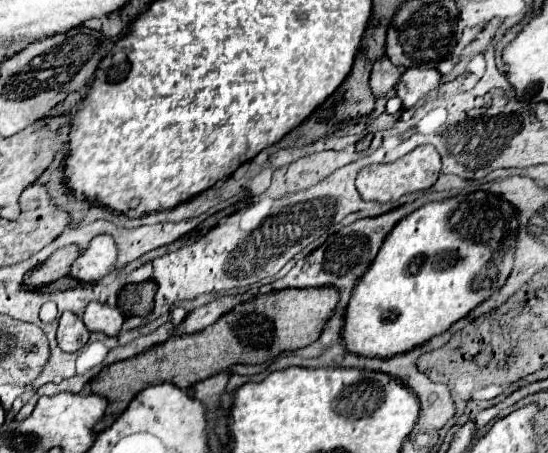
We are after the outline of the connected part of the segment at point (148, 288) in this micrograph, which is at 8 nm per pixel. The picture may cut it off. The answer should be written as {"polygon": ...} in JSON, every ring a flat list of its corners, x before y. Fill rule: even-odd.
{"polygon":[[156,282,128,284,118,294,118,308,124,316,148,316,154,308]]}

